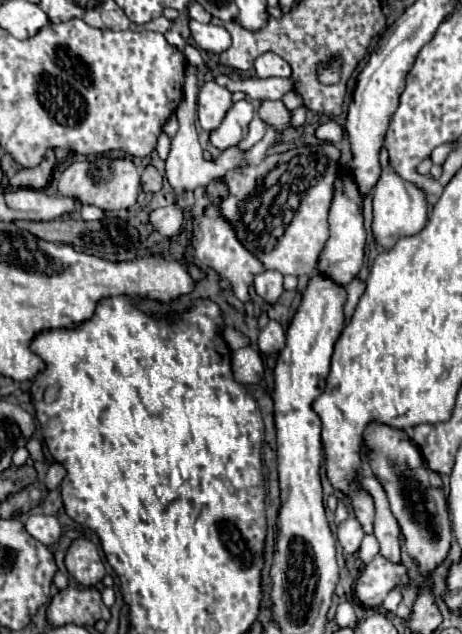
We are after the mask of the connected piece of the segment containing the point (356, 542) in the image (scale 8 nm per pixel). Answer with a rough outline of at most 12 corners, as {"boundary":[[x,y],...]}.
{"boundary":[[354,517],[338,525],[338,541],[346,553],[356,553],[364,537]]}

